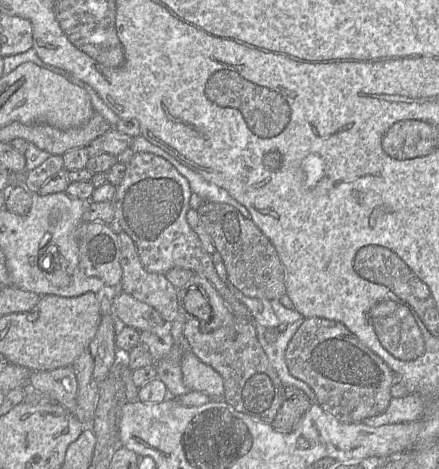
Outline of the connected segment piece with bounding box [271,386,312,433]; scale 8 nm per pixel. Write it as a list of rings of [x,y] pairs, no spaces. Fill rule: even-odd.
[[[286,386],[282,405],[271,425],[278,432],[292,432],[311,404],[311,401],[302,390],[293,386]]]

